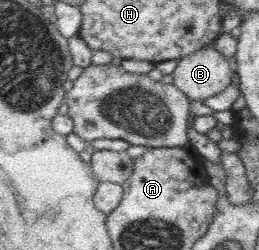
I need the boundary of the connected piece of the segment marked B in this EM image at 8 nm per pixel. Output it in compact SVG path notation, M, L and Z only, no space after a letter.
M212 45L180 58L169 78L190 100L200 102L225 90L234 79L229 61Z

